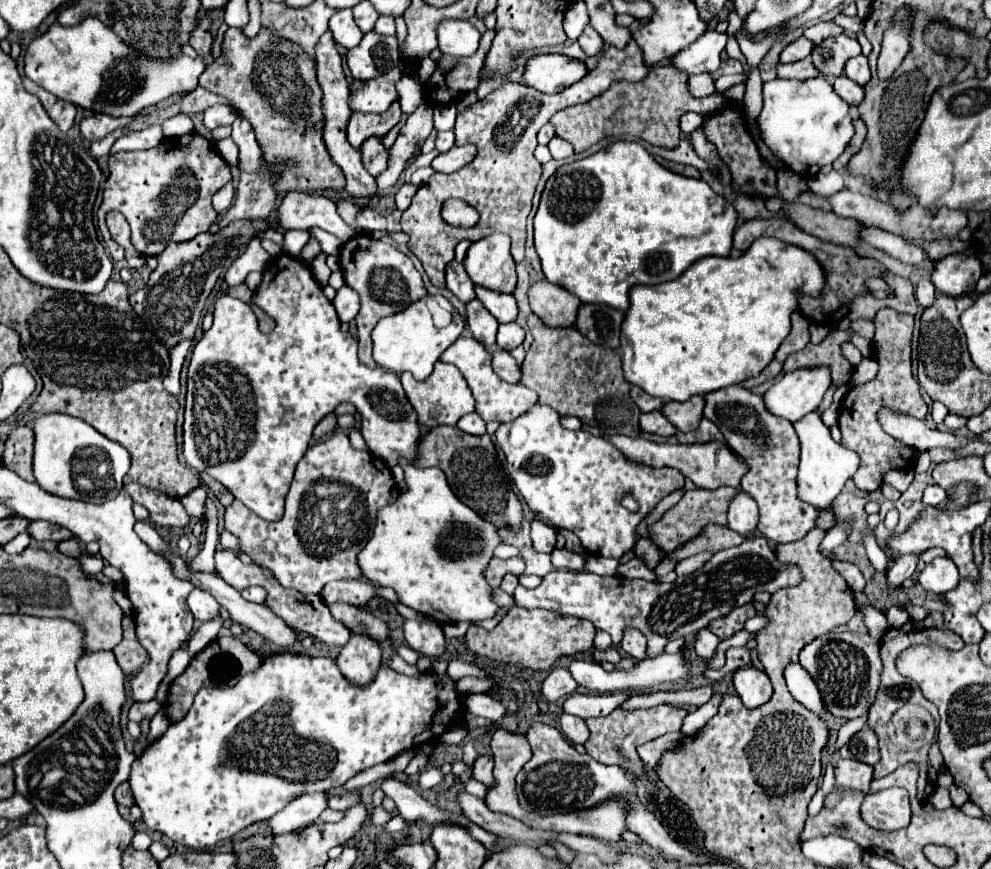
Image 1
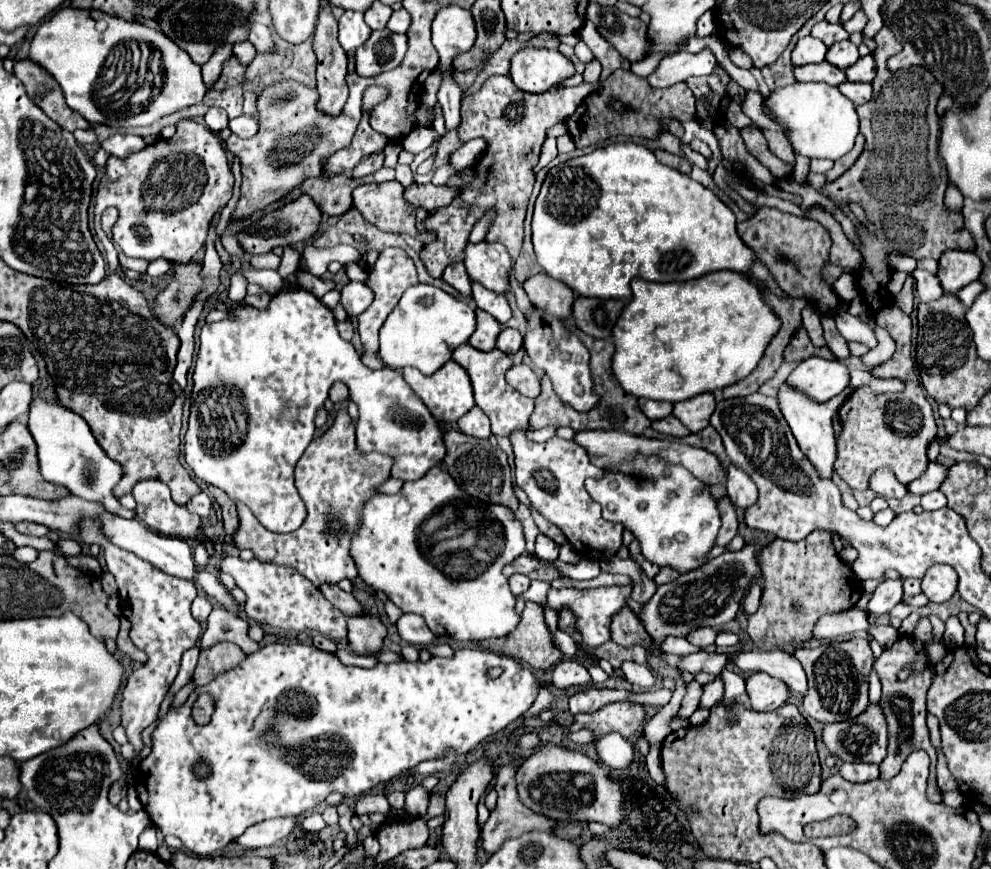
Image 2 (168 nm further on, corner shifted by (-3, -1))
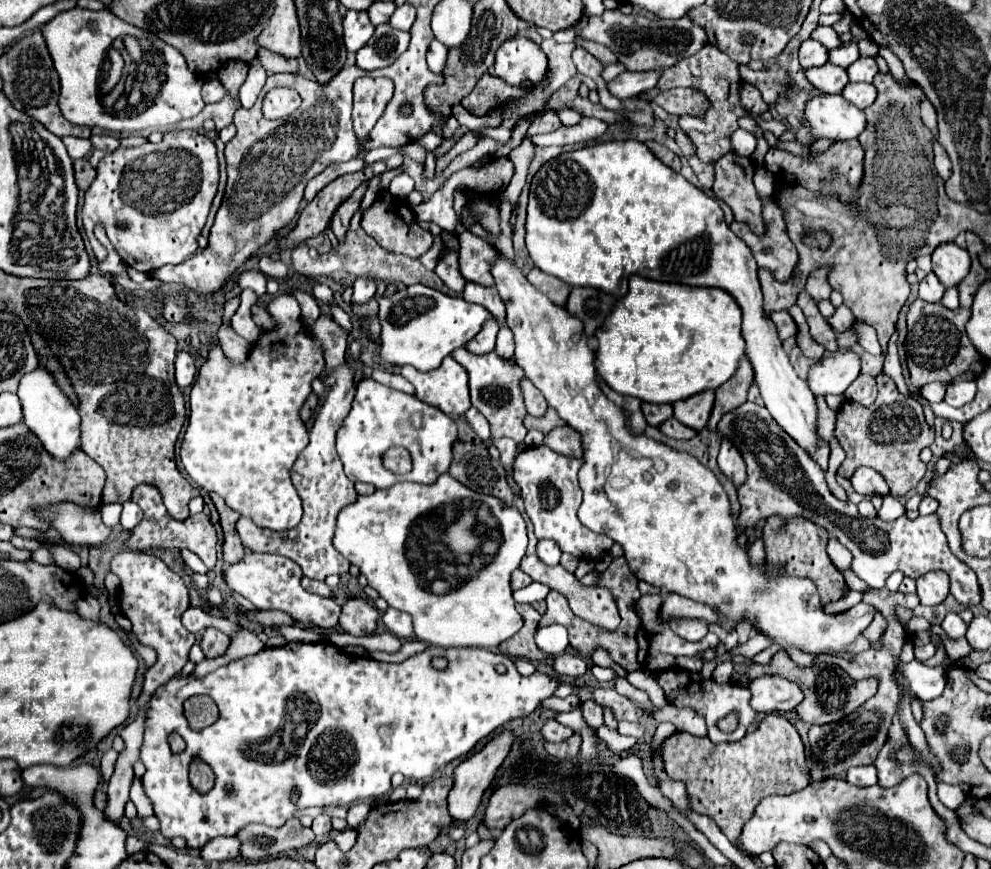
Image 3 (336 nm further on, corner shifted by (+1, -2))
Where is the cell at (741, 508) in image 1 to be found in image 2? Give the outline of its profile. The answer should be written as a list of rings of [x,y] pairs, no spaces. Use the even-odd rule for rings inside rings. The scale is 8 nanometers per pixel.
[[[729,464],[727,466],[725,486],[727,486],[729,498],[731,498],[731,502],[735,506],[747,508],[747,506],[755,504],[755,500],[757,500],[757,486],[751,480],[751,476],[747,476],[747,472],[743,472],[743,468],[735,468],[733,464]]]

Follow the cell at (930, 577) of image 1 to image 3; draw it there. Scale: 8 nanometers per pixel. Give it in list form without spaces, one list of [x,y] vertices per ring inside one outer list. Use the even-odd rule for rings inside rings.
[[[931,571],[917,579],[917,595],[923,605],[939,605],[949,595],[949,577],[943,571]]]

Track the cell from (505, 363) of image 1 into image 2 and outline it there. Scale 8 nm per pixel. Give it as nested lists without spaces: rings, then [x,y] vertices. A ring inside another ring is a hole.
[[[519,364],[519,366],[513,366],[509,372],[507,372],[507,382],[519,390],[523,396],[529,396],[529,398],[537,398],[539,392],[541,392],[541,386],[539,386],[539,376],[525,364]]]

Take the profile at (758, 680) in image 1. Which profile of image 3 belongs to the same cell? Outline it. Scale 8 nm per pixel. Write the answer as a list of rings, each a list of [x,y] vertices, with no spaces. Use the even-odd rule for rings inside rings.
[[[761,675],[749,683],[751,707],[759,713],[791,711],[803,701],[803,691],[797,683],[779,675]]]

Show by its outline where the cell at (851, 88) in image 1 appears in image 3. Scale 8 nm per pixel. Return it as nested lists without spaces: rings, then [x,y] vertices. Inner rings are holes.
[[[849,83],[845,85],[843,93],[841,93],[849,103],[853,103],[859,109],[867,109],[875,97],[877,97],[877,89],[871,83]]]

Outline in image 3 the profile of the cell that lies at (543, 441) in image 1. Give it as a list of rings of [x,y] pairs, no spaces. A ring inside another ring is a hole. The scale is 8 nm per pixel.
[[[537,445],[527,447],[517,455],[513,465],[513,479],[521,487],[525,513],[533,523],[537,539],[551,539],[561,547],[561,551],[571,553],[577,559],[597,561],[611,549],[613,539],[593,533],[577,517],[581,505],[581,487],[577,483],[577,471],[581,467],[583,467],[581,459],[559,455],[547,445]]]

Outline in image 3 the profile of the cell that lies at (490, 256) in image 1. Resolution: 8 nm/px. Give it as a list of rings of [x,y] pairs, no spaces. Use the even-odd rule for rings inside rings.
[[[465,231],[459,235],[459,269],[465,281],[479,283],[483,287],[493,285],[491,267],[495,265],[497,249],[481,237]]]

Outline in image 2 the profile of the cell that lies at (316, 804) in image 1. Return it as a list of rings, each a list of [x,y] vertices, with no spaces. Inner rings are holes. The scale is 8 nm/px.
[[[293,816],[265,820],[265,822],[259,822],[259,824],[247,828],[247,832],[243,832],[243,836],[239,836],[235,840],[235,844],[245,850],[269,848],[269,846],[275,846],[285,836],[289,836],[295,830],[295,826],[297,826],[297,818],[293,818]]]

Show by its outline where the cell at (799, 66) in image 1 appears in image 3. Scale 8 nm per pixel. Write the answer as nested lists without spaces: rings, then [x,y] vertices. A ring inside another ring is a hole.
[[[831,63],[805,69],[805,77],[809,79],[809,83],[815,89],[819,89],[823,93],[841,93],[843,87],[849,83],[847,71],[843,67],[831,65]]]

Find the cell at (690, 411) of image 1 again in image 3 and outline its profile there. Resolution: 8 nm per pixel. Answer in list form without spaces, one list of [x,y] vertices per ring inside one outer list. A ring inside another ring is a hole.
[[[703,391],[703,393],[697,393],[695,397],[677,401],[673,405],[675,419],[695,431],[701,431],[709,421],[709,415],[713,409],[713,397],[715,397],[713,391]]]

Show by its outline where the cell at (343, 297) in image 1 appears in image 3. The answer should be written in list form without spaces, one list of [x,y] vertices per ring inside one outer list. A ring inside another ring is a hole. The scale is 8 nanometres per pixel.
[[[359,277],[355,279],[353,283],[353,295],[351,295],[351,303],[353,305],[363,305],[367,303],[373,295],[375,295],[375,283],[371,279],[365,279],[365,277]]]

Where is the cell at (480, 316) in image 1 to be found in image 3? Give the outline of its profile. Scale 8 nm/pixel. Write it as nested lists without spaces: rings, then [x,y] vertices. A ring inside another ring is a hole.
[[[485,321],[483,329],[465,345],[471,353],[489,353],[495,347],[495,337],[499,331],[499,323],[497,321]]]

